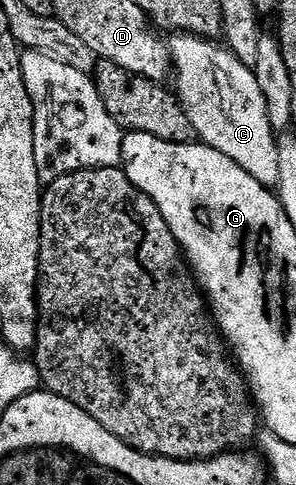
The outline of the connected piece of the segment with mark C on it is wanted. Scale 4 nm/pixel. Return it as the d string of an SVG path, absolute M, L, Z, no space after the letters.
M180 33L172 38L169 52L174 88L185 115L189 115L189 123L193 123L196 138L210 149L233 159L237 167L249 171L257 183L274 190L279 178L279 143L277 132L270 125L265 96L257 83L254 68L214 40L196 37L194 33Z

